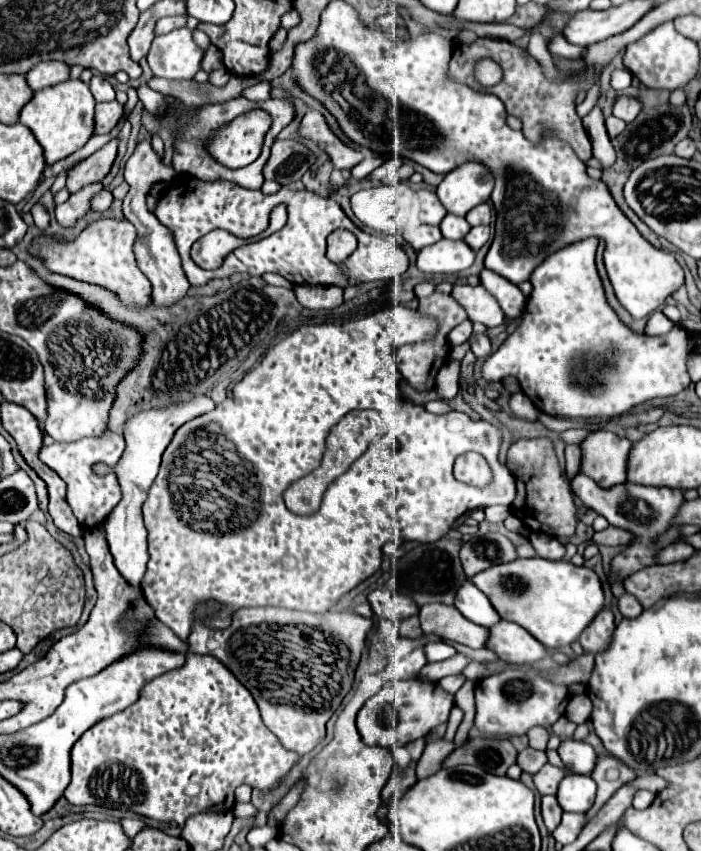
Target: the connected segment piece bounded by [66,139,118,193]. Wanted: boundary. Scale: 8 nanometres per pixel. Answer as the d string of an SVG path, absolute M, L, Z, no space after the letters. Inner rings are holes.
M112 139L108 145L104 145L100 151L96 151L94 155L90 155L88 159L84 159L82 163L78 163L70 173L68 173L68 181L66 181L66 189L70 193L82 189L84 185L90 185L90 183L96 183L96 181L102 181L110 167L112 167L112 161L116 157L116 147L118 147L118 141Z

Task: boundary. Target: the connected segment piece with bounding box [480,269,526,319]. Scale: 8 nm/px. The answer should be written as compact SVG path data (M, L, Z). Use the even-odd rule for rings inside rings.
M484 269L480 273L480 281L498 299L506 317L514 319L514 317L522 315L524 305L526 305L526 297L522 295L522 291L514 283L506 281L502 275L498 275L490 269Z

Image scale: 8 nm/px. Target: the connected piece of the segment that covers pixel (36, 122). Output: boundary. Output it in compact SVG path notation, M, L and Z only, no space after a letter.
M80 79L64 81L36 91L34 97L22 107L18 121L34 133L36 141L44 149L46 165L52 165L84 147L84 143L94 135L94 105L96 101L86 83Z

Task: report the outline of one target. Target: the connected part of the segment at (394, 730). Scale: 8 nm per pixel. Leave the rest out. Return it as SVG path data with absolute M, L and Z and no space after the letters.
M418 677L410 681L388 681L376 695L372 695L362 705L356 717L356 727L366 745L406 745L432 733L438 725L446 723L452 707L454 695L446 693L438 683L428 683Z

